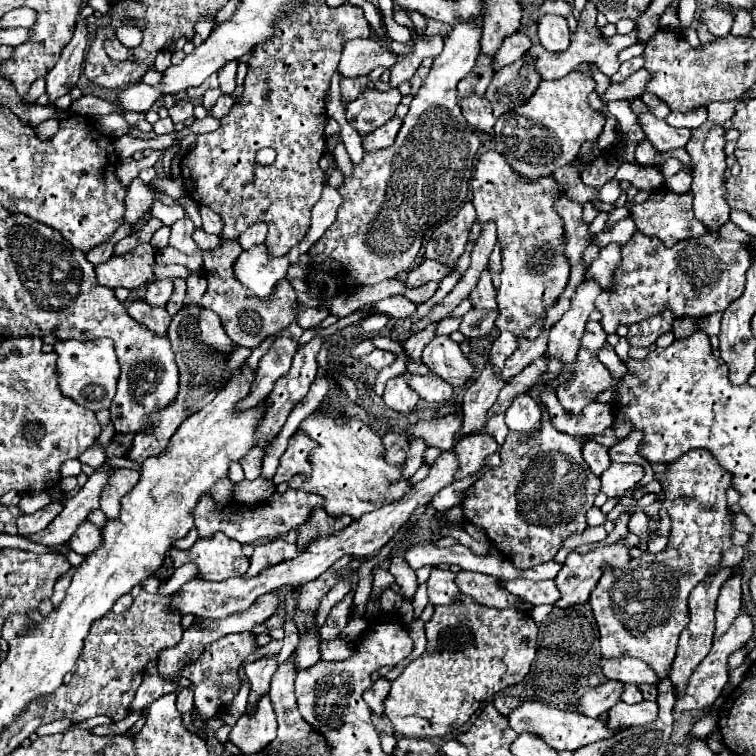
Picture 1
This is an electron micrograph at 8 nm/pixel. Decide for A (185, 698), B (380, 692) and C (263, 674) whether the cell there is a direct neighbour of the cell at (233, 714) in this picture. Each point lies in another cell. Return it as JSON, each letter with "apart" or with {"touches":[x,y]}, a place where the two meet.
{"A":"apart","B":"apart","C":{"touches":[248,696]}}

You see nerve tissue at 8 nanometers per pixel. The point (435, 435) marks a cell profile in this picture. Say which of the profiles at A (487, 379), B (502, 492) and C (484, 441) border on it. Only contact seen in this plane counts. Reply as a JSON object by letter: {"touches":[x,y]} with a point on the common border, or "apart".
{"A":{"touches":[460,426]},"B":"apart","C":{"touches":[455,443]}}

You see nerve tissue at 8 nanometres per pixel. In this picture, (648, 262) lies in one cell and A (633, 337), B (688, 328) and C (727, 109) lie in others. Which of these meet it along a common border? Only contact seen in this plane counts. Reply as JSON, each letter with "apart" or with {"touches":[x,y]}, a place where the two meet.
{"A":{"touches":[655,315]},"B":{"touches":[686,317]},"C":"apart"}

